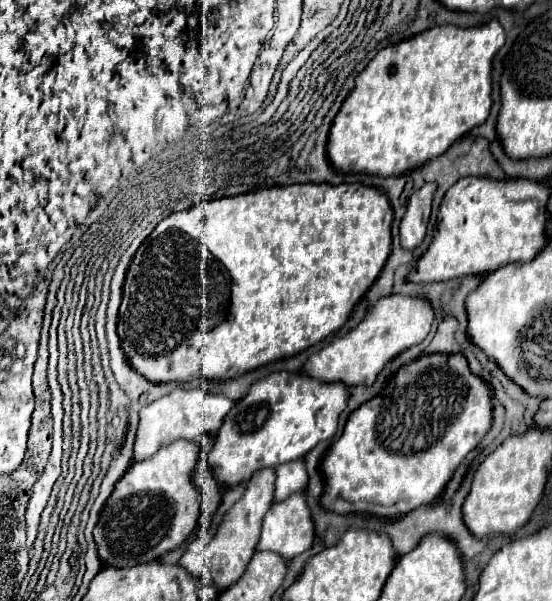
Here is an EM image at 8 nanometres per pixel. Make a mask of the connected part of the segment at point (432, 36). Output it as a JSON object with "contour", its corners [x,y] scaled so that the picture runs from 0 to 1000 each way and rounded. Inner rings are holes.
{"contour":[[[895,30],[859,47],[790,43],[681,90],[645,130],[645,146],[620,173],[594,223],[594,263],[616,286],[725,293],[804,256],[826,233],[880,203],[891,180],[891,100],[913,73],[913,50]]]}

